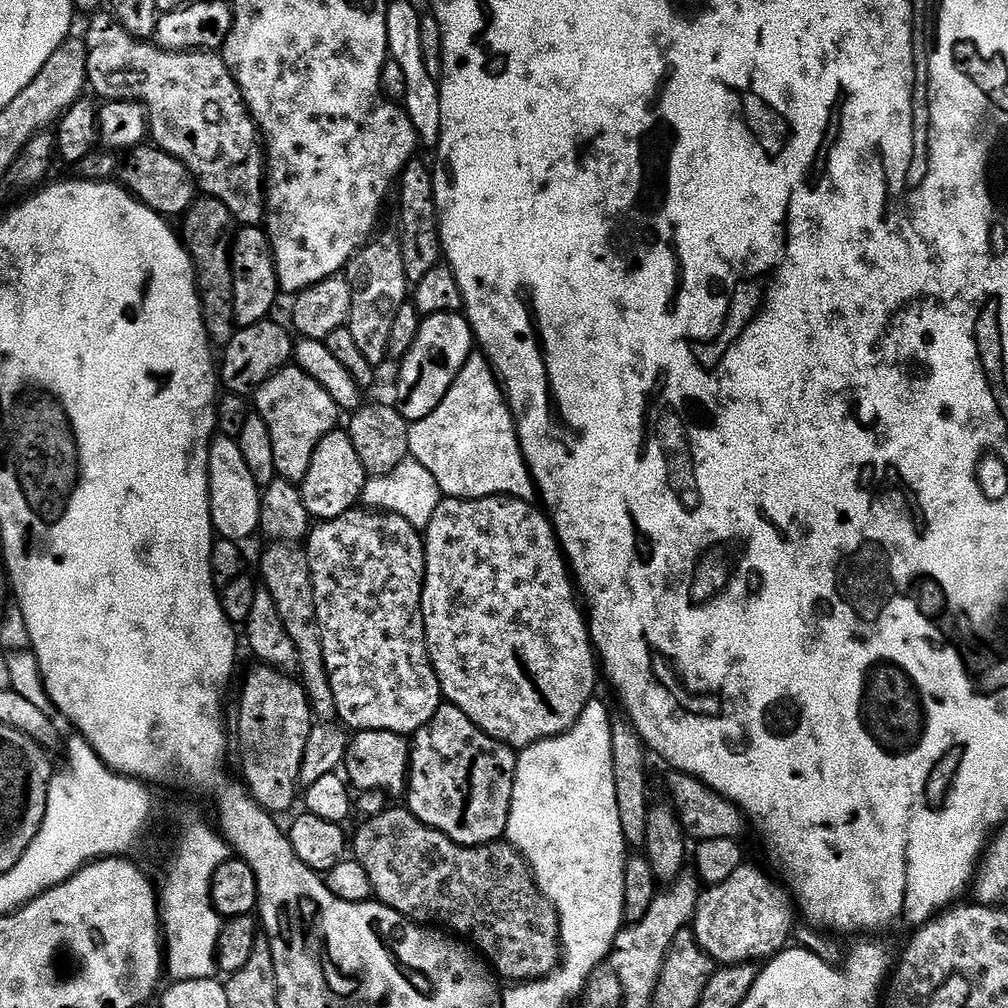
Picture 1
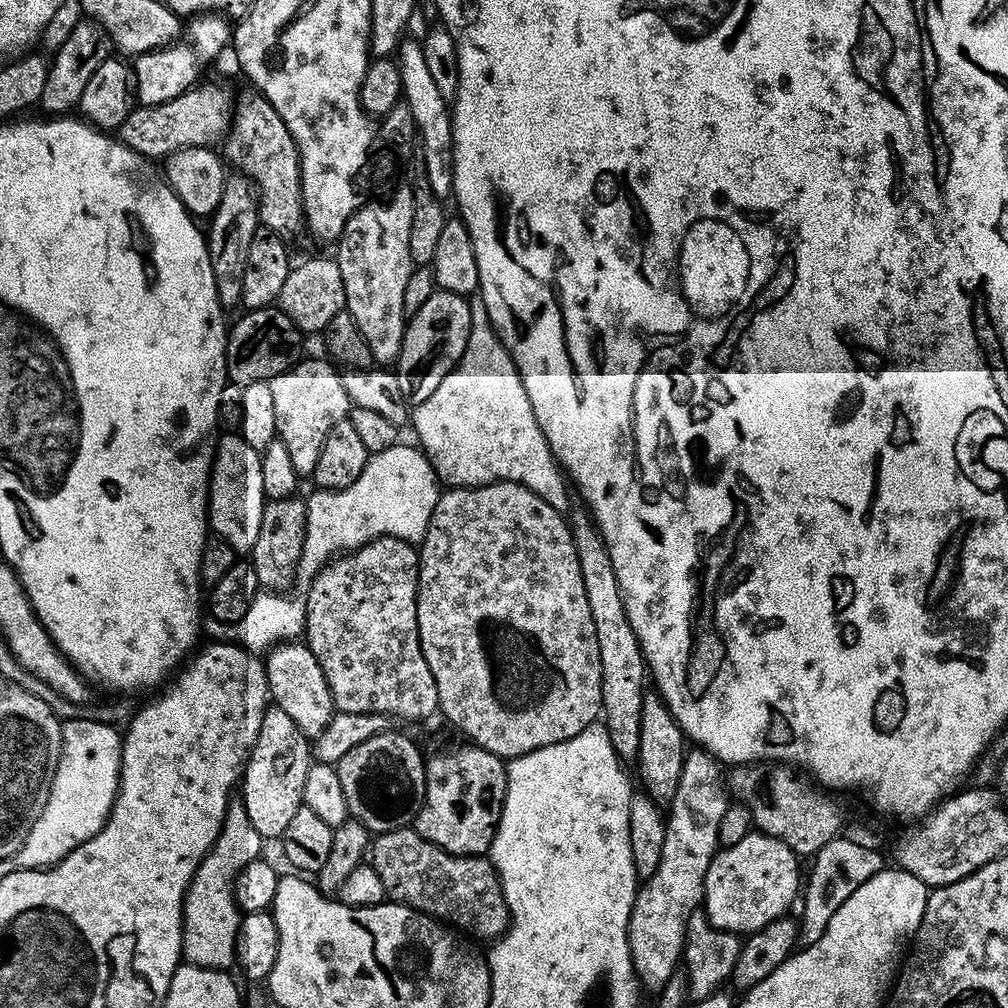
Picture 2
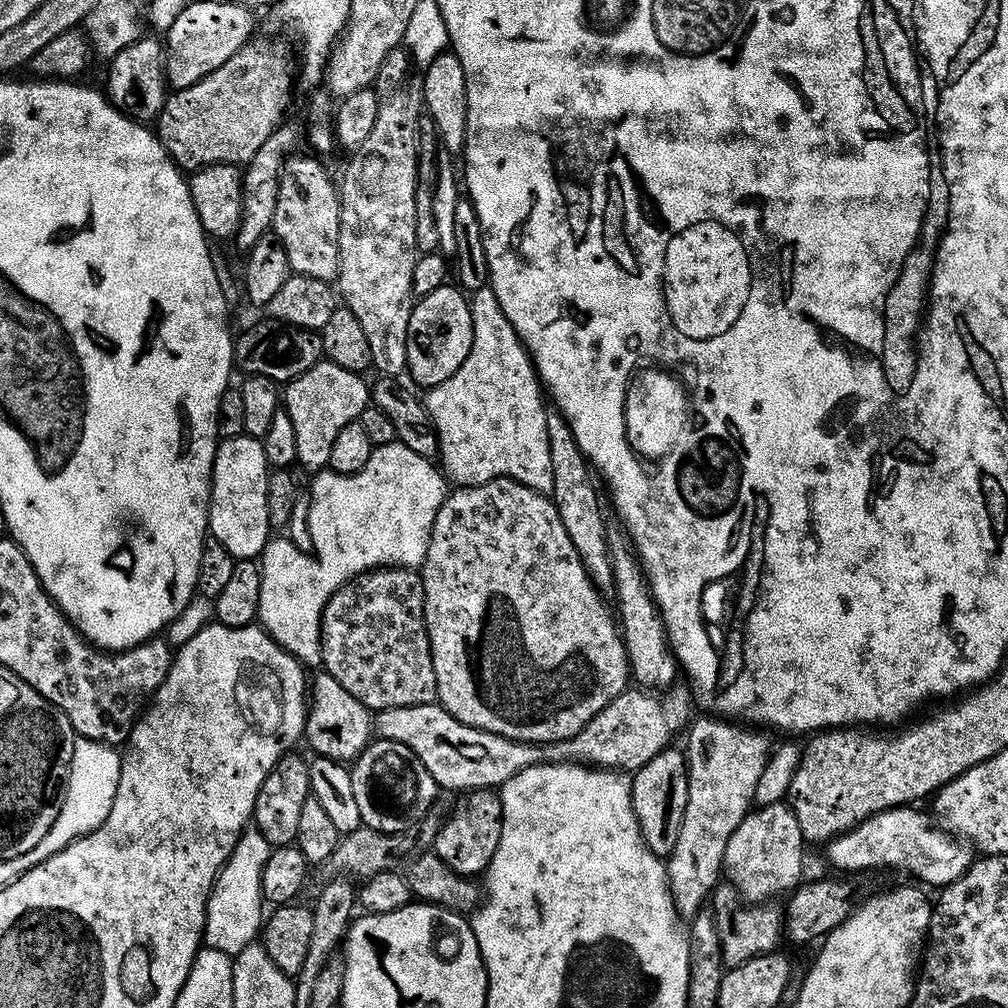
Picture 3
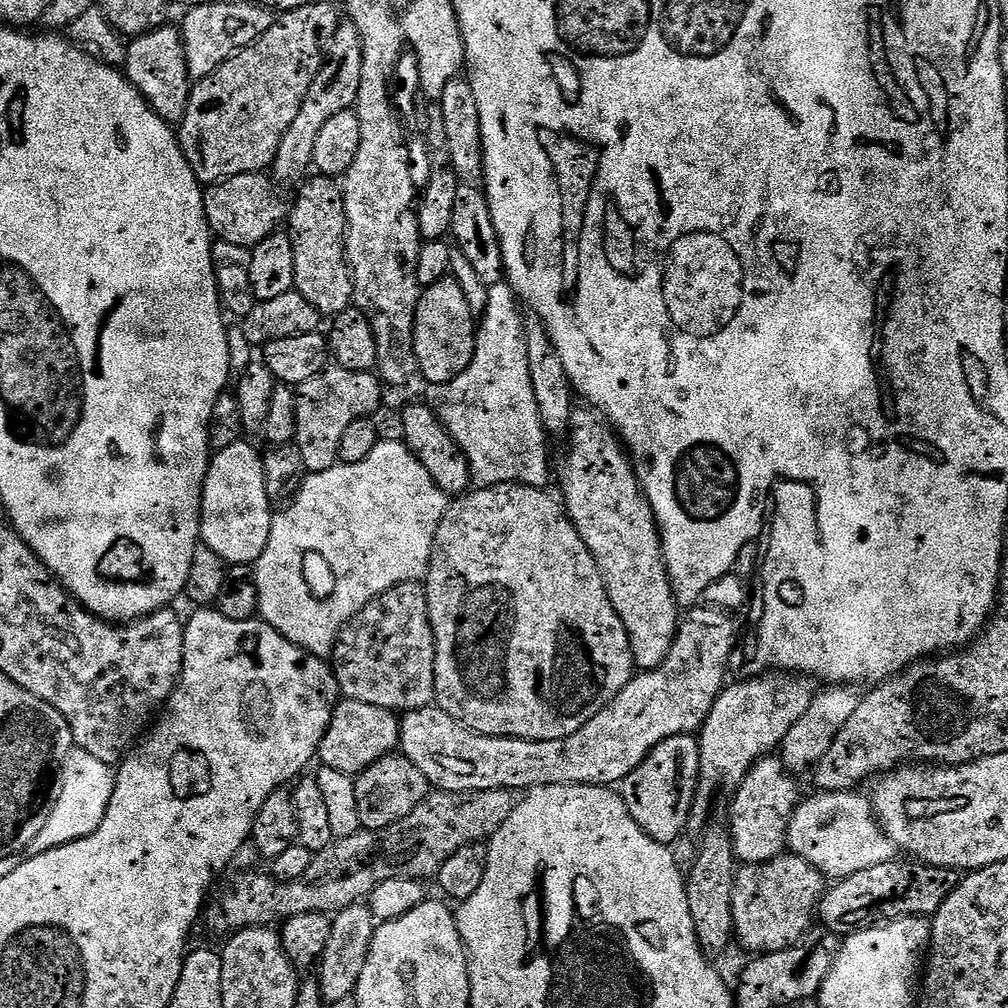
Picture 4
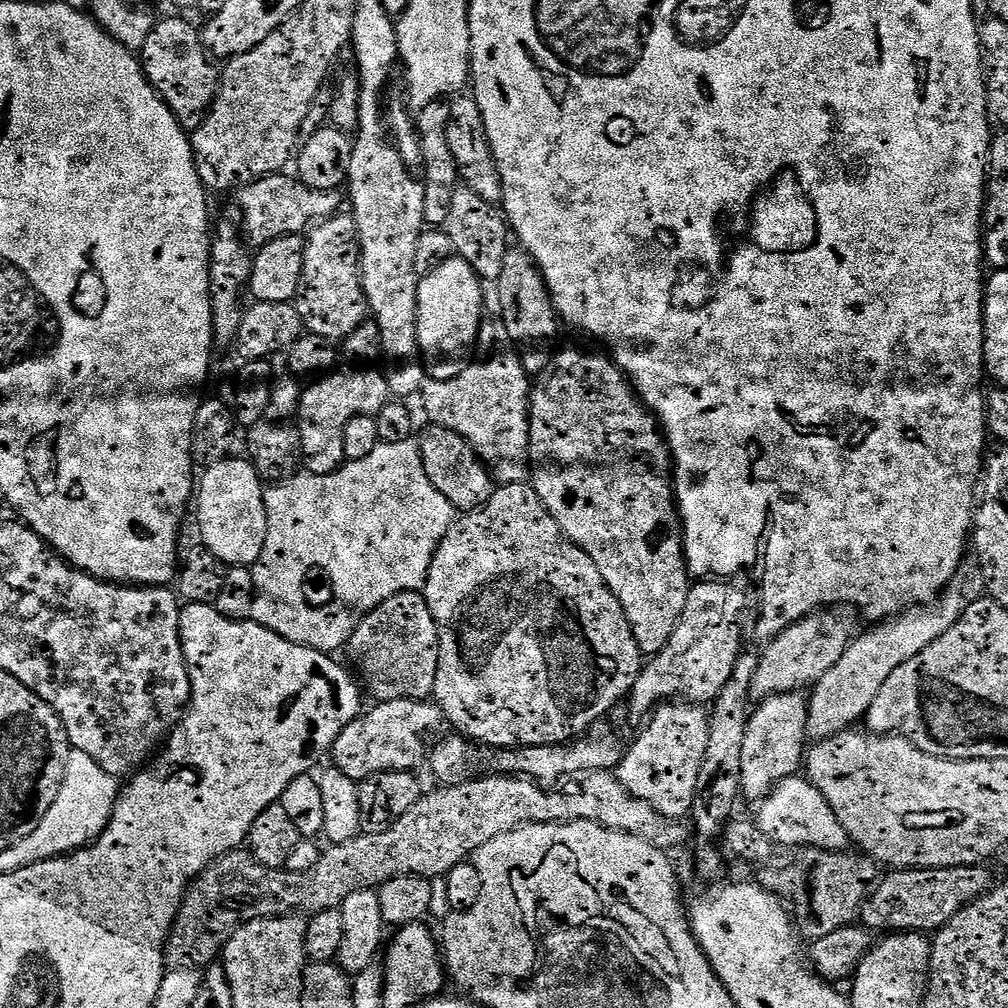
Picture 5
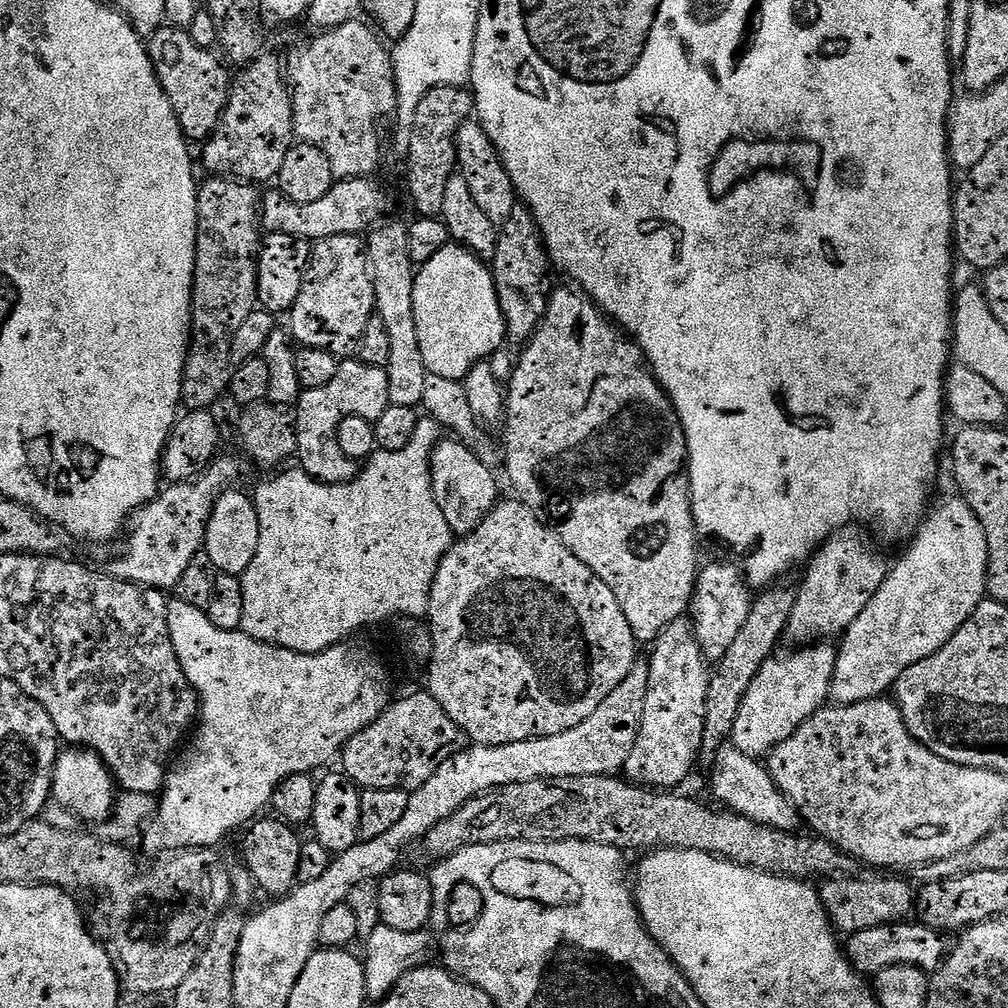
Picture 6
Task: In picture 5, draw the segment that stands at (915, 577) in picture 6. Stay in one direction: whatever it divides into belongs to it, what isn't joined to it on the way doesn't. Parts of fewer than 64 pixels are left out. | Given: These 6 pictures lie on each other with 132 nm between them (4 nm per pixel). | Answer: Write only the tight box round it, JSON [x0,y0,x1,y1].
[806,587,970,741]

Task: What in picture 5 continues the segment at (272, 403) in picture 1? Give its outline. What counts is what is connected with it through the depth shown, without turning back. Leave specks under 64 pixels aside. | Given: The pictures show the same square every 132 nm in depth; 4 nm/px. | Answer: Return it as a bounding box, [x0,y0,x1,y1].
[294,370,388,476]

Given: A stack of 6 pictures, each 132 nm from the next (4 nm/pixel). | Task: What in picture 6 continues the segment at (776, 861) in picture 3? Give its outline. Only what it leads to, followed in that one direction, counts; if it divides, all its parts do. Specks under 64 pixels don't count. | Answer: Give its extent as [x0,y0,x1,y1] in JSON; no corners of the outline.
[730,642,837,758]

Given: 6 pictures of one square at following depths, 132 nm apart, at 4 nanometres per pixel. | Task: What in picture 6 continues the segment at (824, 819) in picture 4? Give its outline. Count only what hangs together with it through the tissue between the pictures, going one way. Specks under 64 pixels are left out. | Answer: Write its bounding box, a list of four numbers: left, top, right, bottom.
[712,746,802,833]

